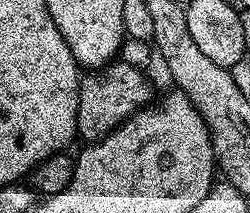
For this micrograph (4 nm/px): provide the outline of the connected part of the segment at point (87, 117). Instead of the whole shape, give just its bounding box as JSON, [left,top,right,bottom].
[77,60,154,140]

